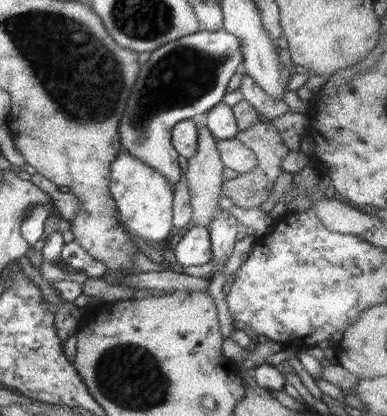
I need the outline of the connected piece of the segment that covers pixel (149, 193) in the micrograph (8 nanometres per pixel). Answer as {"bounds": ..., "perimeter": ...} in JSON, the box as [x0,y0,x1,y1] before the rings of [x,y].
{"bounds":[109,149,173,246],"perimeter":[[[121,149],[116,158],[109,164],[110,177],[109,196],[115,202],[117,218],[121,224],[128,226],[131,234],[144,246],[150,242],[159,242],[167,238],[171,230],[171,204],[173,202],[173,191],[171,184],[153,168],[145,166],[141,160],[130,156]]]}

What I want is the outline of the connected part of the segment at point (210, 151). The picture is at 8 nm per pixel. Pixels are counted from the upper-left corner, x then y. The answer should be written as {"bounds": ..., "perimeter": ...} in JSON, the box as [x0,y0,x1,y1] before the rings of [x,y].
{"bounds":[183,124,224,229],"perimeter":[[[201,124],[195,125],[197,129],[196,152],[193,156],[183,162],[183,174],[187,182],[189,191],[189,206],[191,206],[191,224],[193,226],[203,226],[207,229],[213,214],[222,208],[221,198],[223,197],[221,184],[224,182],[221,174],[224,169],[224,164],[220,161],[217,148],[215,147],[216,140],[213,139],[211,132]]]}

